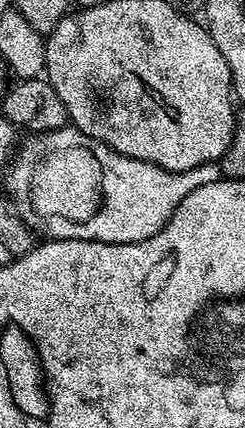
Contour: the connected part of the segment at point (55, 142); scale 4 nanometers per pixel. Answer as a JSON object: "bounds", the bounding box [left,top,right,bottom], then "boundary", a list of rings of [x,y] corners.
{"bounds":[17,125,221,243],"boundary":[[[70,125],[56,131],[35,133],[30,138],[31,140],[28,141],[27,148],[24,151],[22,148],[18,152],[17,163],[19,159],[19,171],[23,174],[24,181],[27,182],[27,199],[31,202],[32,209],[35,210],[32,215],[29,215],[30,222],[33,224],[34,230],[38,234],[40,231],[43,237],[47,239],[92,239],[93,241],[101,241],[102,243],[140,243],[156,235],[167,224],[168,219],[170,219],[173,212],[177,209],[177,205],[181,205],[181,201],[185,201],[185,197],[189,197],[189,193],[193,193],[193,189],[201,189],[201,185],[209,185],[221,178],[221,167],[218,162],[206,163],[188,171],[166,171],[152,163],[146,163],[133,157],[125,157],[121,153],[117,153],[109,145],[105,145],[85,133],[81,133],[76,127]]]}

